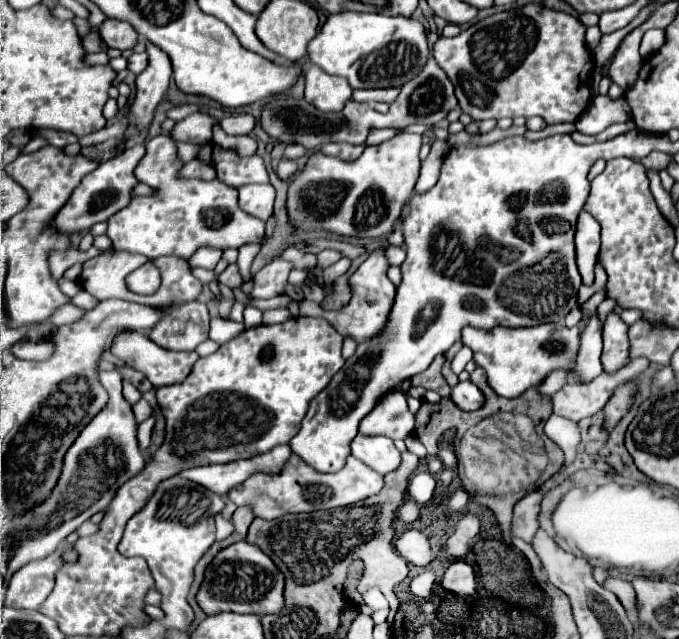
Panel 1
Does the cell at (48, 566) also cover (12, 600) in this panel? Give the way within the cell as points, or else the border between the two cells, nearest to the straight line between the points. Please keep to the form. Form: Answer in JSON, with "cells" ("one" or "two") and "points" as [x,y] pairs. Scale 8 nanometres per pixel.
{"cells":"one","points":[[18,585]]}

